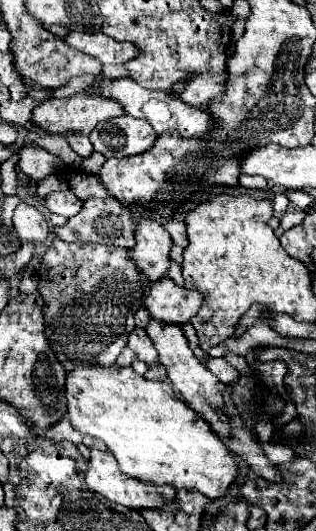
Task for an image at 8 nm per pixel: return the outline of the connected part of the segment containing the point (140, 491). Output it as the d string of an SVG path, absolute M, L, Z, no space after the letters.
M92 451L92 457L90 457L90 469L86 473L86 485L90 487L90 491L94 493L100 493L104 495L106 499L118 503L118 505L124 505L128 509L134 509L134 511L142 511L142 509L160 509L168 503L174 503L176 501L176 489L170 487L170 485L164 485L164 487L154 487L154 485L148 485L148 483L142 483L142 481L136 481L132 477L126 477L120 469L118 469L118 463L114 459L112 453L104 453L104 451Z

